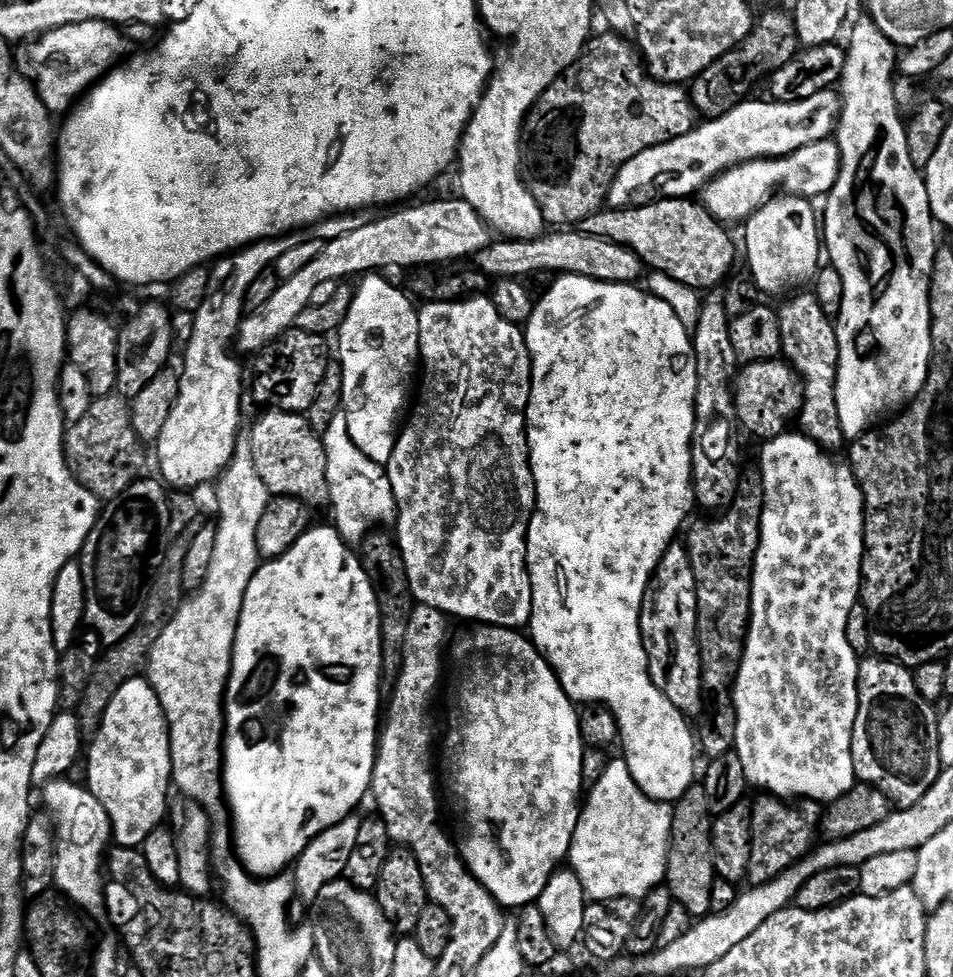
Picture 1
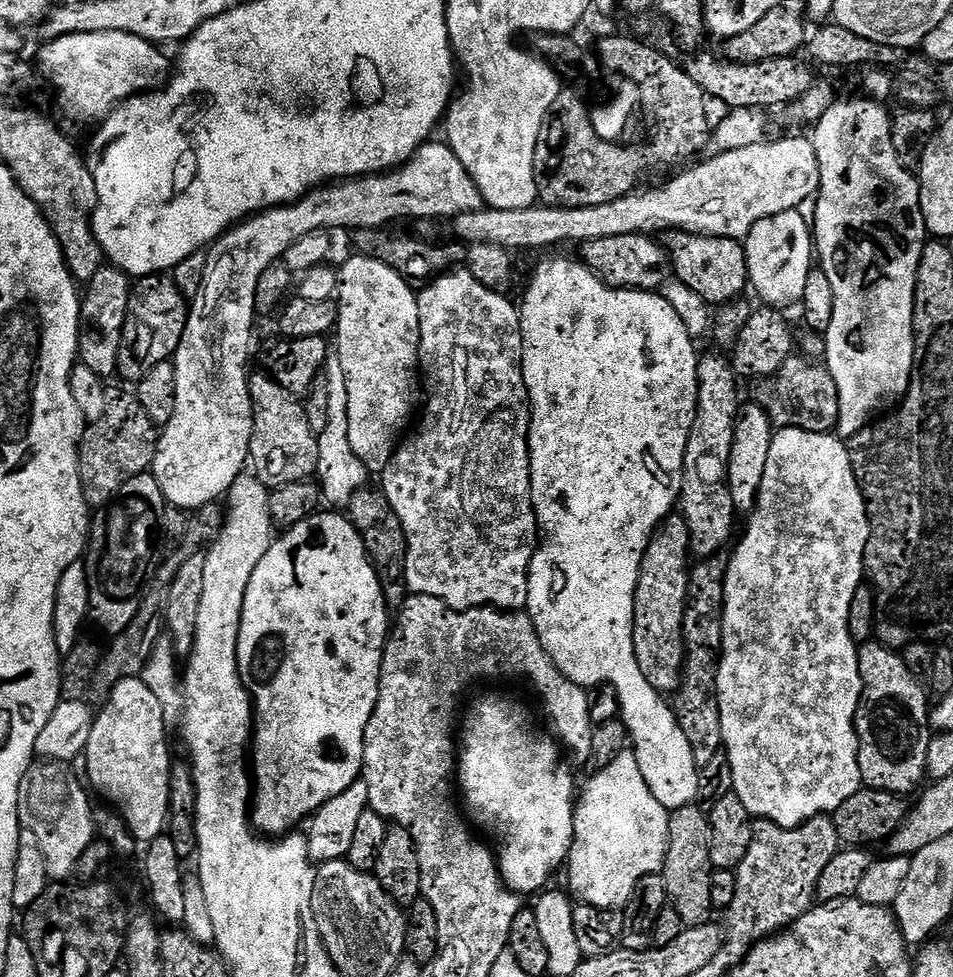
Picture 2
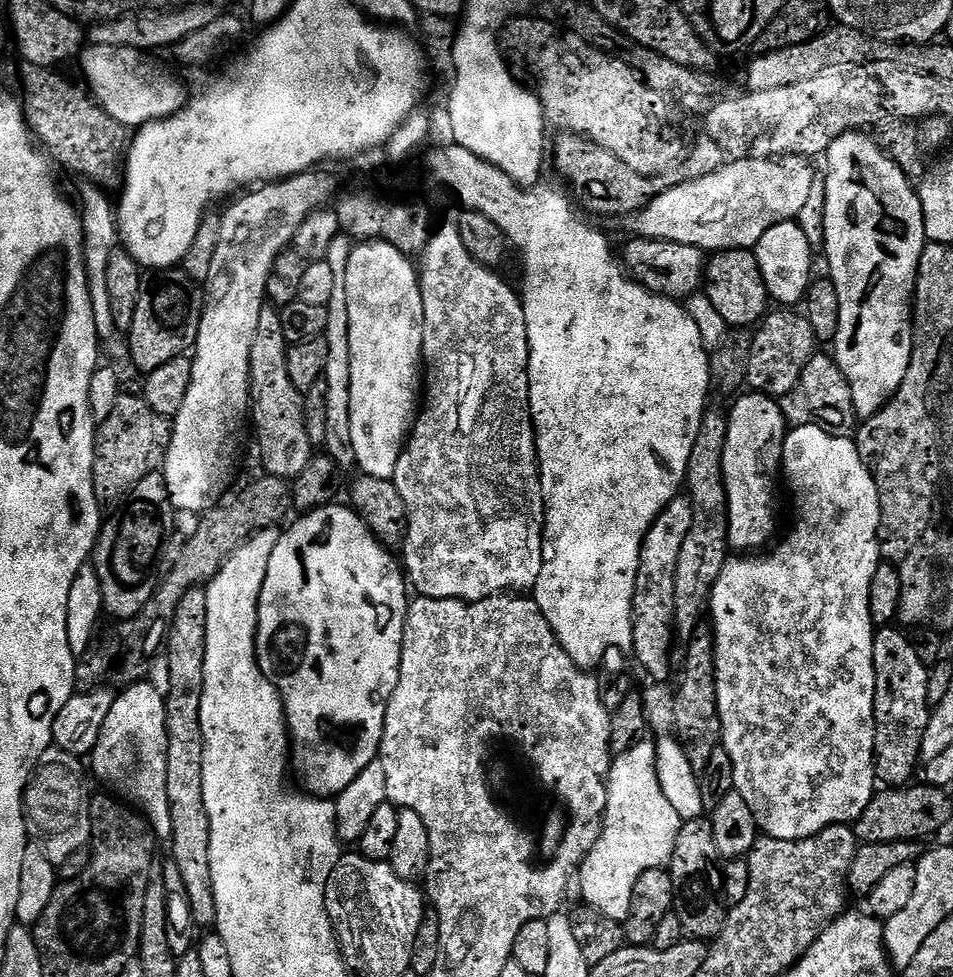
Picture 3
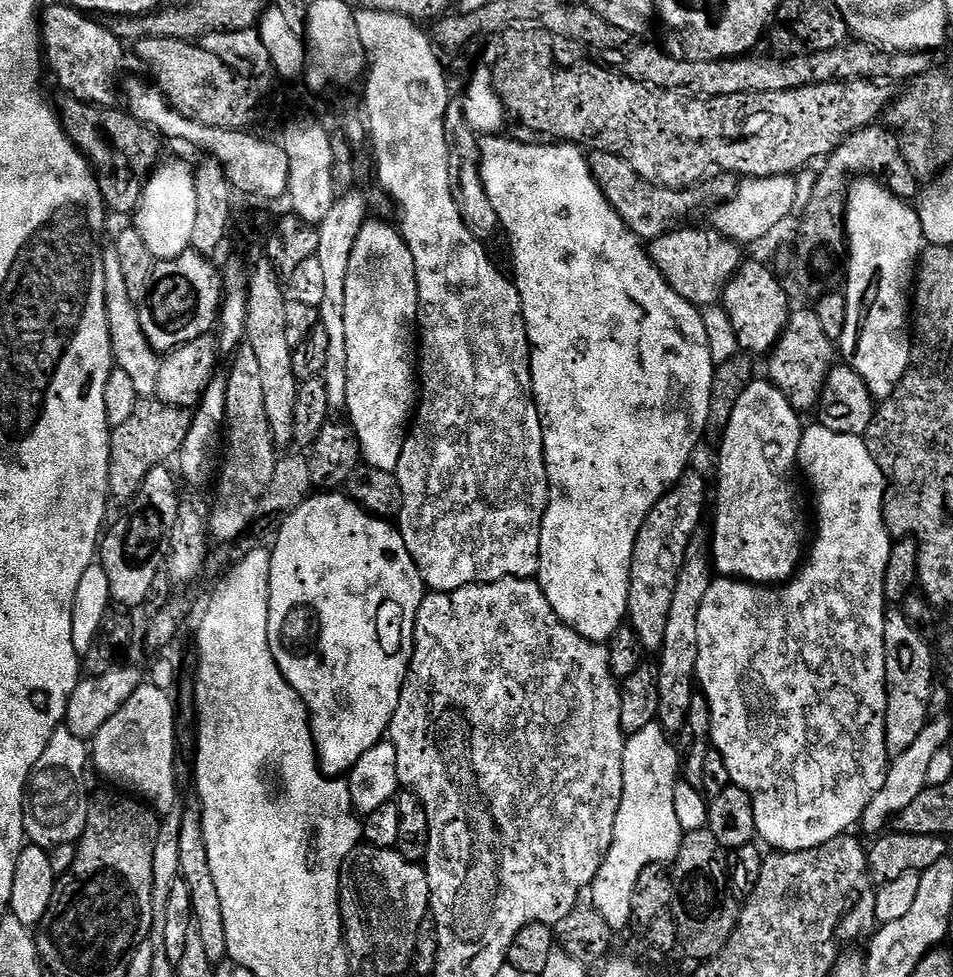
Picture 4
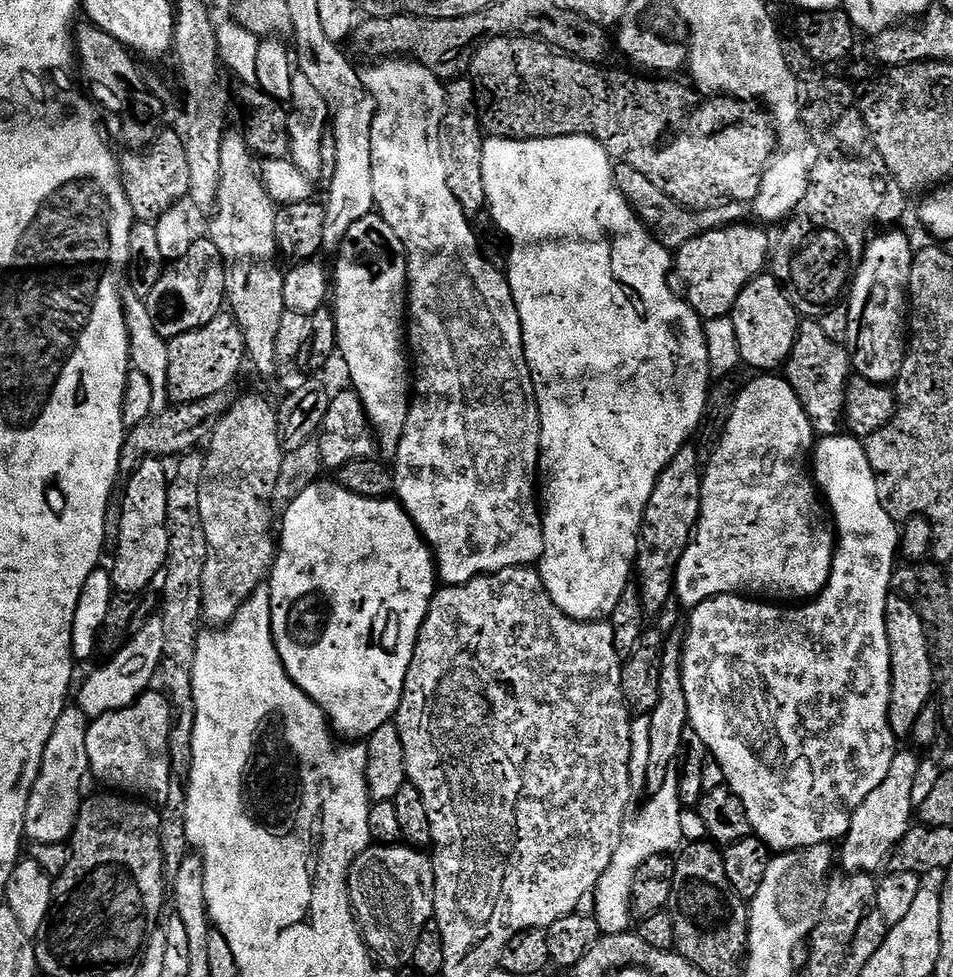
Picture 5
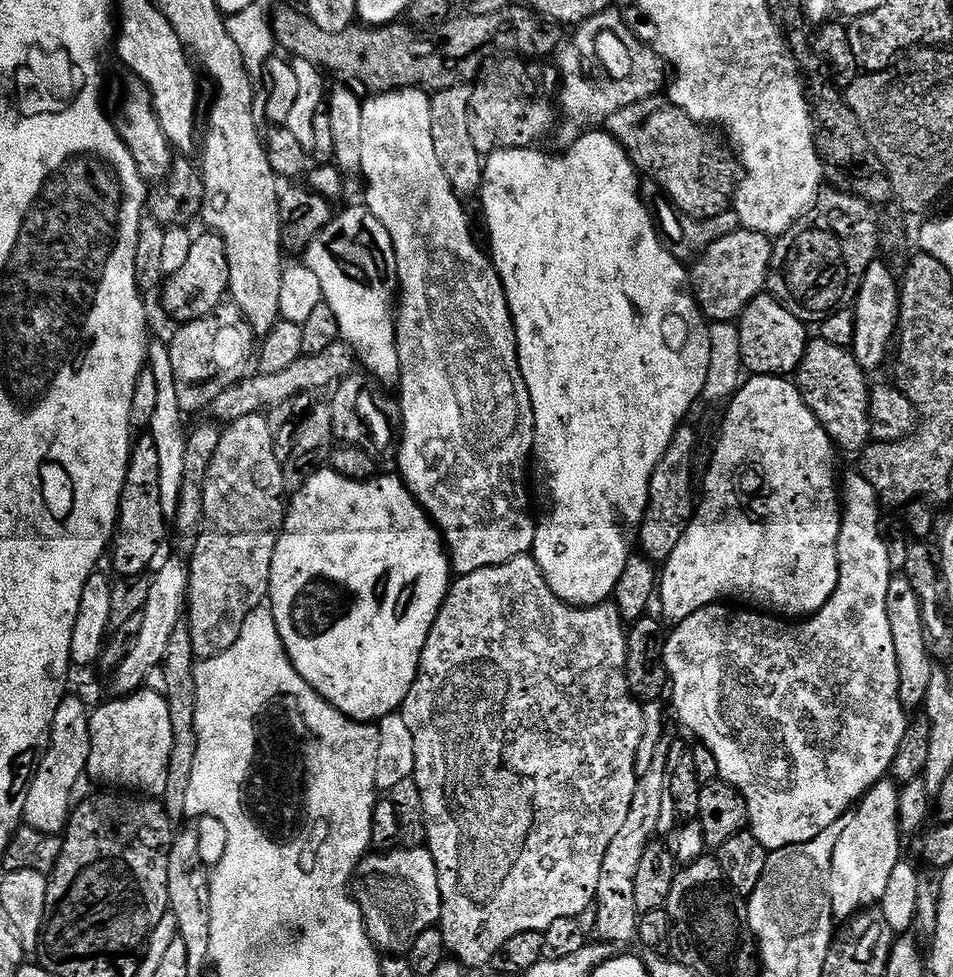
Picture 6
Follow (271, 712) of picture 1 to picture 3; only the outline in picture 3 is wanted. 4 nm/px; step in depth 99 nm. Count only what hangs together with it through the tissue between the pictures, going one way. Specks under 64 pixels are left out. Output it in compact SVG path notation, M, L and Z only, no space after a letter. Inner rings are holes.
M333 502L322 508L305 511L304 516L285 536L276 541L270 554L268 569L264 575L264 585L260 591L260 615L256 621L256 663L260 672L276 687L286 709L286 724L289 729L304 728L312 739L312 748L308 752L308 784L312 788L320 788L319 795L324 798L335 797L350 782L354 782L367 768L373 767L380 751L380 739L384 729L384 715L388 709L388 700L392 696L394 686L400 673L400 647L404 641L404 617L408 615L410 603L409 585L403 571L392 561L387 547L381 546L376 537L364 527L364 521L352 511L351 507L339 508L339 503Z

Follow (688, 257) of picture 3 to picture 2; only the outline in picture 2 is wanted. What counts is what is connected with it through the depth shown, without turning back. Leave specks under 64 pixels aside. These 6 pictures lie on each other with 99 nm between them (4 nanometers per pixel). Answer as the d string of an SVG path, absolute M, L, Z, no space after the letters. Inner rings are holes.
M642 232L618 234L610 238L598 238L582 245L583 263L609 285L618 288L631 288L641 292L656 292L663 289L674 276L674 263L667 247L651 235Z

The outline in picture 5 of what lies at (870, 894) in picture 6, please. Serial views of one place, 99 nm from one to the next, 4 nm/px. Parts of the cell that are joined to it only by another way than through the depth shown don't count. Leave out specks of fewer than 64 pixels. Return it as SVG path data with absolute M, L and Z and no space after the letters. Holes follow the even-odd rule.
M897 751L894 761L890 762L889 773L882 780L881 785L854 812L850 830L840 846L843 864L841 867L847 873L877 873L876 870L889 861L897 842L911 828L916 808L912 802L913 781L921 763L919 756L916 756L918 754L912 752Z

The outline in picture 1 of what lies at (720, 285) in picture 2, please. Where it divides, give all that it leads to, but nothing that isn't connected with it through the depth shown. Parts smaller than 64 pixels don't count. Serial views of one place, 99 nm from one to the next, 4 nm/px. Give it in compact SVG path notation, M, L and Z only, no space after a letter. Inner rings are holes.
M661 198L637 208L601 210L583 220L578 228L634 250L651 271L666 274L697 290L712 290L723 285L732 272L736 248L738 252L737 241L735 244L728 233L731 231L715 220L703 203L692 198Z

